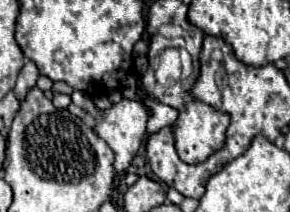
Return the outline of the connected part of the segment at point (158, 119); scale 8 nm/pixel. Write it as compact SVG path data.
M143 98L145 104L151 108L151 118L147 122L147 134L155 134L165 126L171 126L173 120L177 118L177 110L173 110L171 106L163 106L159 102L151 102L151 98Z

